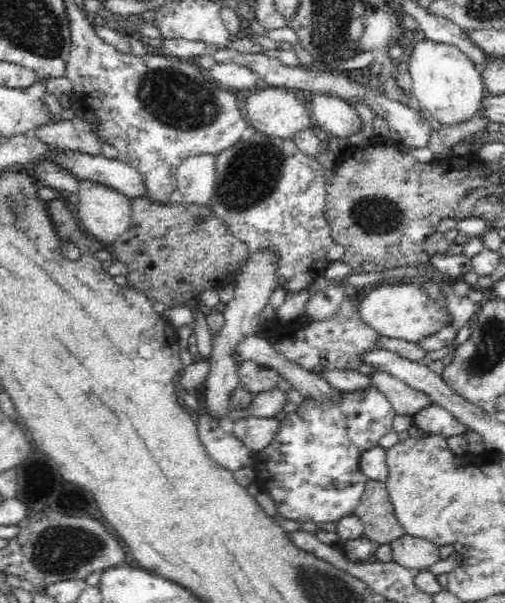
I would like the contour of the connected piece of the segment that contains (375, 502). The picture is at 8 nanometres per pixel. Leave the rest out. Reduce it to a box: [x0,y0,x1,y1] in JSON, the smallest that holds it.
[354,480,405,545]

